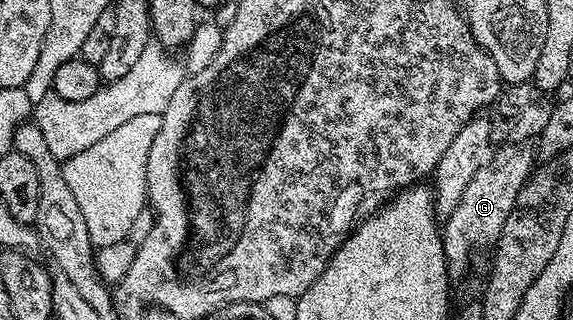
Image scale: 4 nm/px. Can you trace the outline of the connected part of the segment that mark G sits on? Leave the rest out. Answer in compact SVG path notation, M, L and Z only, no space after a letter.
M510 144L505 147L476 171L463 191L462 200L444 220L444 257L452 280L457 281L466 275L473 255L482 243L496 244L498 237L502 235L504 222L514 209L515 199L534 170L535 153L530 146Z

